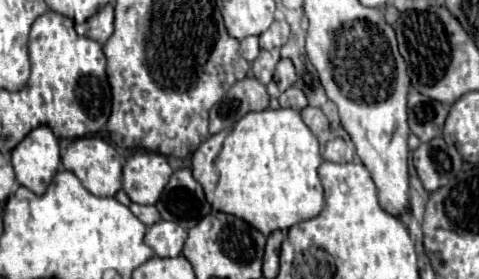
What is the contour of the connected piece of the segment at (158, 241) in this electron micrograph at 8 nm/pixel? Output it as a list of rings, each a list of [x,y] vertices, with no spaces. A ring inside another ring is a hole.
[[[158,221],[148,227],[144,243],[154,249],[158,257],[178,257],[182,253],[186,231],[180,225],[172,225],[172,221]]]

